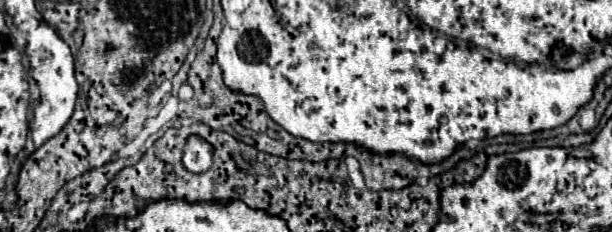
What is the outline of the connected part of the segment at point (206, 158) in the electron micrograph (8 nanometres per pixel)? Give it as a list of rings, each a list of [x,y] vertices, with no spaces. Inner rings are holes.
[[[190,135],[184,147],[184,167],[192,173],[204,173],[213,163],[214,147],[198,135]]]

